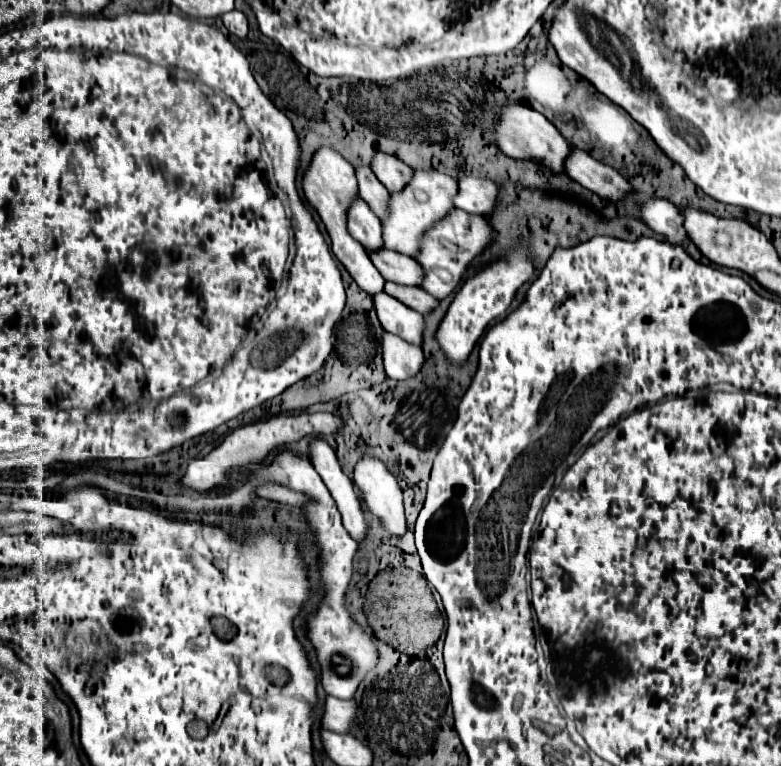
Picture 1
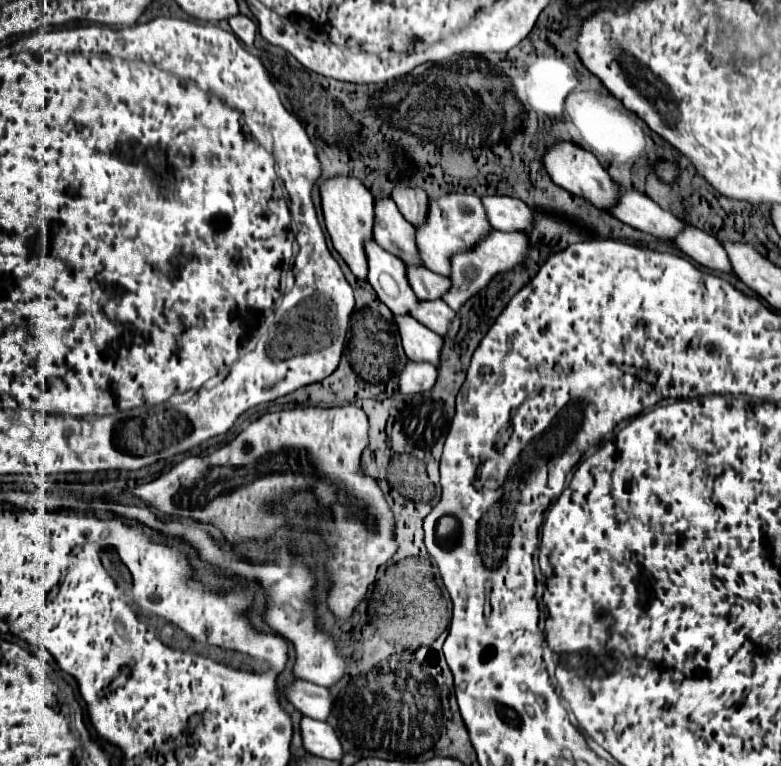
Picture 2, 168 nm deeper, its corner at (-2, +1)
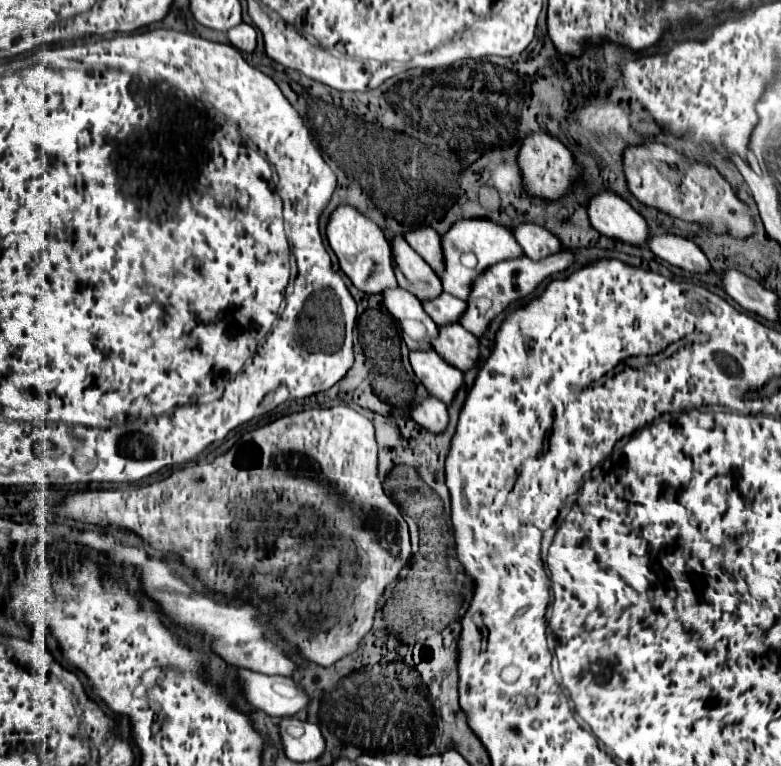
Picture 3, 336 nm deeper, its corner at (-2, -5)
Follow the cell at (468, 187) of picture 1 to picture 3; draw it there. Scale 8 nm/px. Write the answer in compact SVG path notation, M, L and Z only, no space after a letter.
M514 224L510 232L522 246L524 254L532 260L540 260L542 256L560 252L560 240L556 240L556 236L552 236L546 228L540 228L538 224Z

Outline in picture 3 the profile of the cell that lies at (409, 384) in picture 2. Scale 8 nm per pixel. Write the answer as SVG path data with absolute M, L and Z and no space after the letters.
M428 396L426 400L422 400L418 406L410 408L410 416L424 428L428 428L430 432L438 434L446 428L448 424L448 412L446 412L446 404L442 400L436 400L434 396Z

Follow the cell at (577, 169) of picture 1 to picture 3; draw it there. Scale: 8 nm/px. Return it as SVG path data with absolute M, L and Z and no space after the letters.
M652 234L646 240L648 248L660 256L662 260L670 262L672 266L684 268L688 272L708 272L710 262L704 256L704 252L688 238L676 236L676 234Z

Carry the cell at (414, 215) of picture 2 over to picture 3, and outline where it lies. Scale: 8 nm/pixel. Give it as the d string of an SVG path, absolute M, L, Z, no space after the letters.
M424 226L424 228L412 228L412 232L408 232L408 236L404 238L432 266L432 270L440 274L442 270L440 234L432 226Z

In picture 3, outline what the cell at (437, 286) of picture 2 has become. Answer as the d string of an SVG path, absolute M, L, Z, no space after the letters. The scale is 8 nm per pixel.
M442 292L440 296L432 298L432 300L424 300L422 302L424 306L424 312L438 324L438 326L444 326L448 322L454 322L458 320L458 316L464 312L466 308L466 302L448 294L448 292Z

